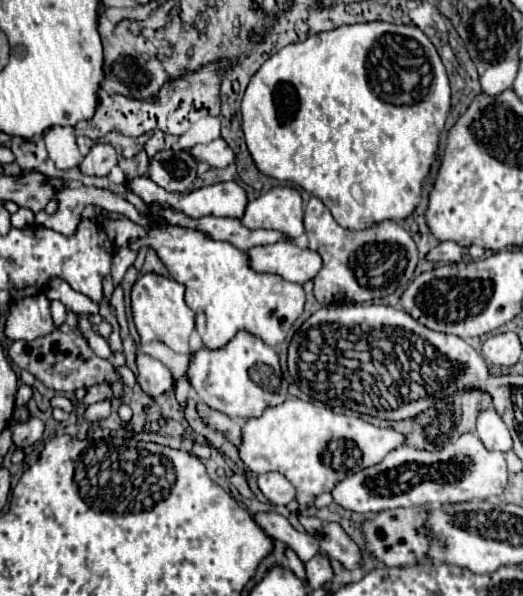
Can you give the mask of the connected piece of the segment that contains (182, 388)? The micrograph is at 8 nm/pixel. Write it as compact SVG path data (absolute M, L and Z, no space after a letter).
M182 375L178 381L176 381L176 399L178 403L184 407L186 405L186 399L188 399L188 393L190 393L192 385L188 381L188 375Z

